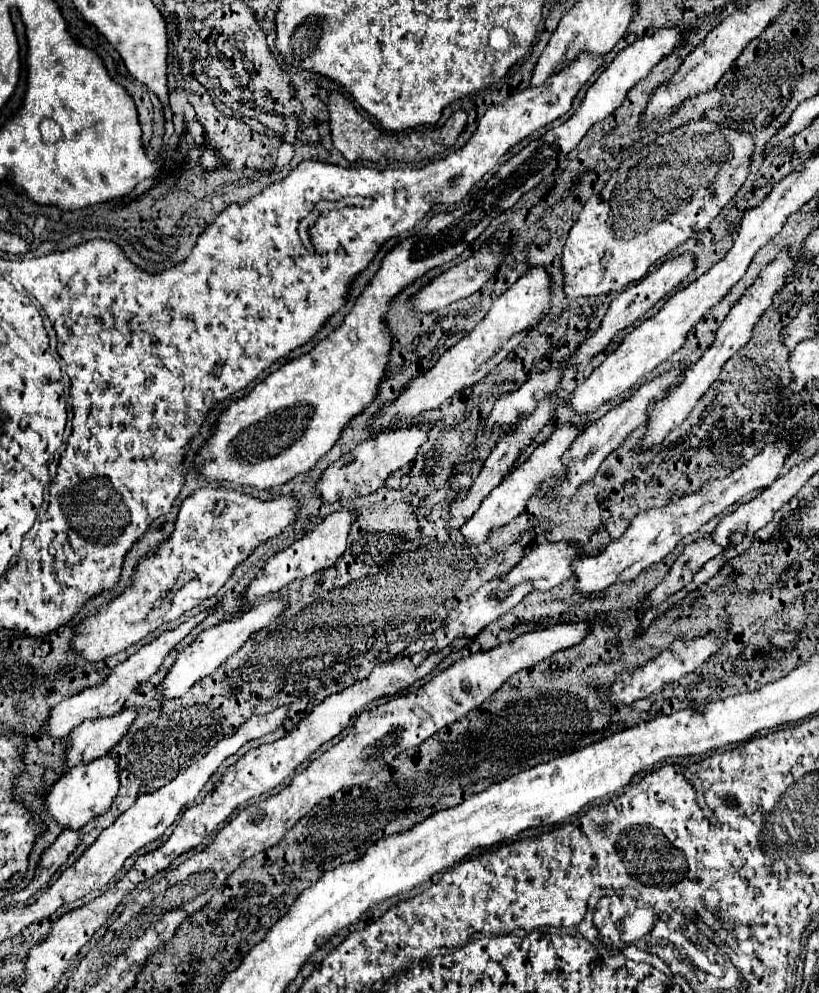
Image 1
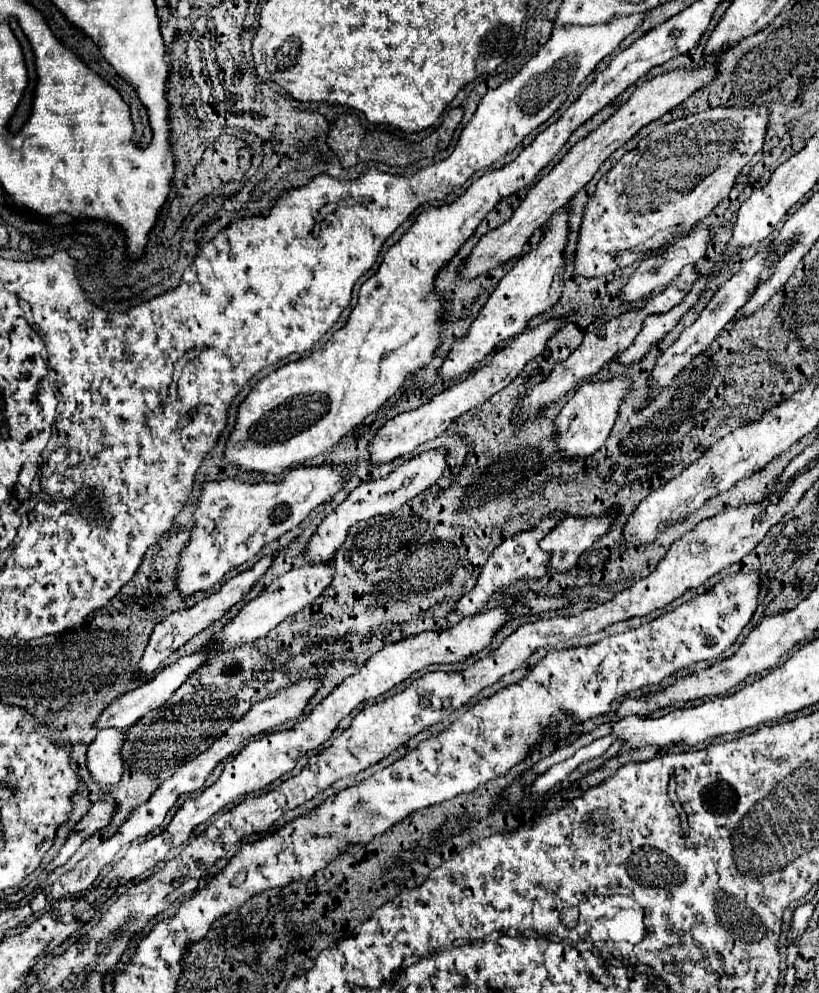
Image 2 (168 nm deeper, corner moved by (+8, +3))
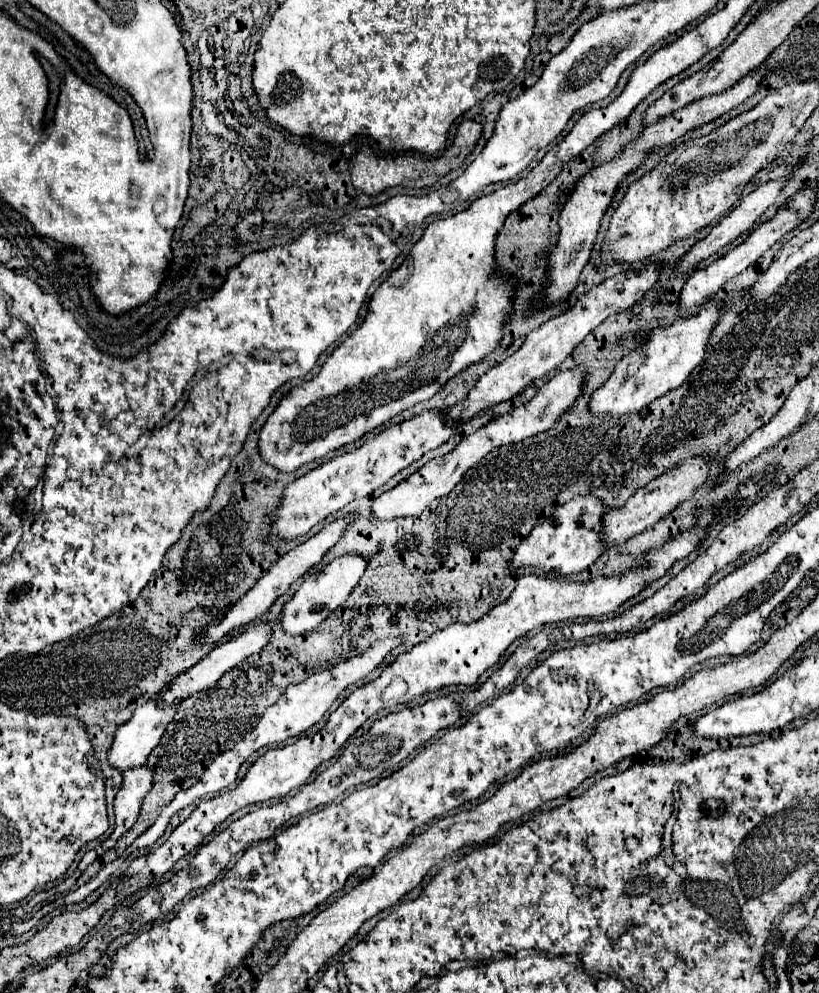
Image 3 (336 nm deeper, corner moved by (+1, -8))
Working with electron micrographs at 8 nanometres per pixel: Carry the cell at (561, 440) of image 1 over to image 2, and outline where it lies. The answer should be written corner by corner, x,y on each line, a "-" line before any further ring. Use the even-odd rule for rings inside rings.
616,376
612,380
598,380
598,382
584,382
574,396
568,400
568,404
560,410
556,418
556,442
558,448
568,456
568,458
580,458
580,456
590,456
594,454
608,438
616,418
618,418
618,408
622,400
628,396
632,388
632,380
624,376

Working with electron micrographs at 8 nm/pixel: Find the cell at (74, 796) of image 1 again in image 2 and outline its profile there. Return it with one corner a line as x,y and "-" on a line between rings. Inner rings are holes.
102,730
96,740
88,746
88,770
94,780
106,790
120,782
122,766
122,744
126,742
126,732
120,730

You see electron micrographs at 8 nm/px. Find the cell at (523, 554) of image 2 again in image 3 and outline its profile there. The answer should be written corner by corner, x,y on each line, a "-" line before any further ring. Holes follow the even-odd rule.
573,497
569,503
555,509
551,517
539,523
525,541
515,551
515,557
509,565
511,573
517,573
523,567
533,569
557,569
561,577
575,575
587,569
603,553
603,533
601,533
601,515
607,507
595,497

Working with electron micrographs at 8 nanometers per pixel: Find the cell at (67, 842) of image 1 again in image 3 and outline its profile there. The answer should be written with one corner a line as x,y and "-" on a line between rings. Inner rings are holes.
139,767
139,769
129,769
123,773
123,785
115,797
115,829
109,835
107,841
103,841
101,845
97,845
93,851
87,851
79,863
79,873
91,863
95,861
99,855
103,855
107,849
111,849
119,837
123,837
131,825
135,823
137,815
139,815
139,807
143,797
147,795
151,785
151,771
147,767

